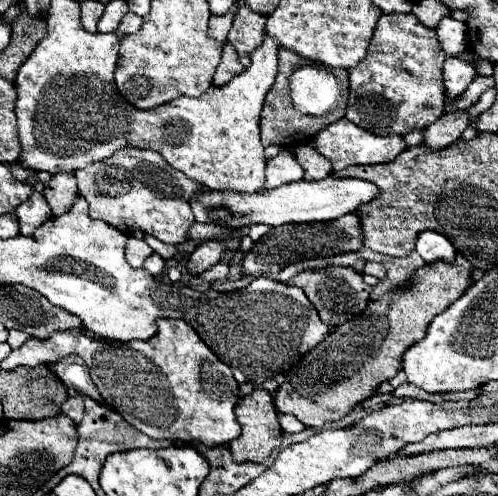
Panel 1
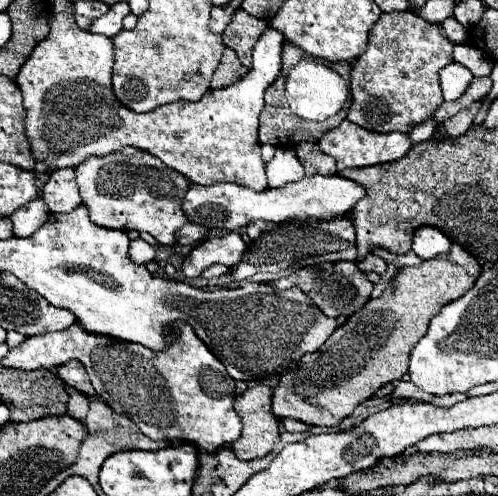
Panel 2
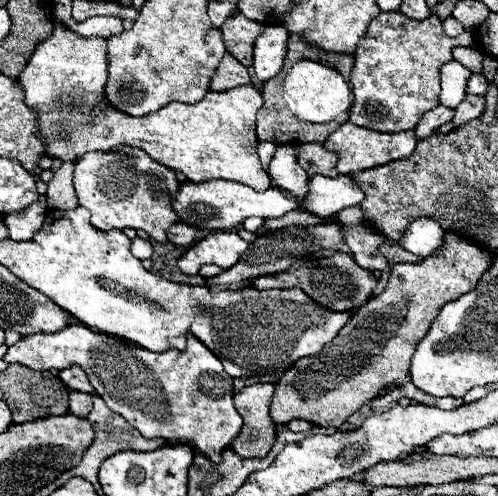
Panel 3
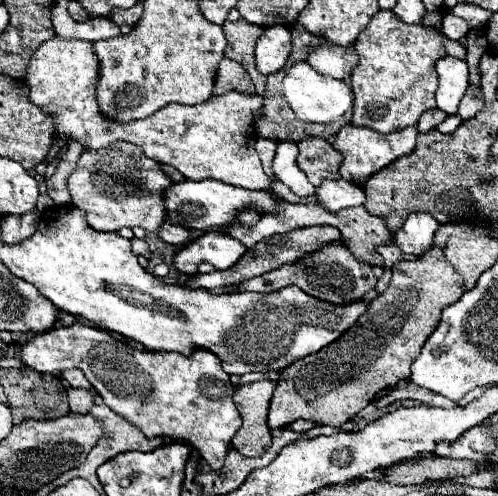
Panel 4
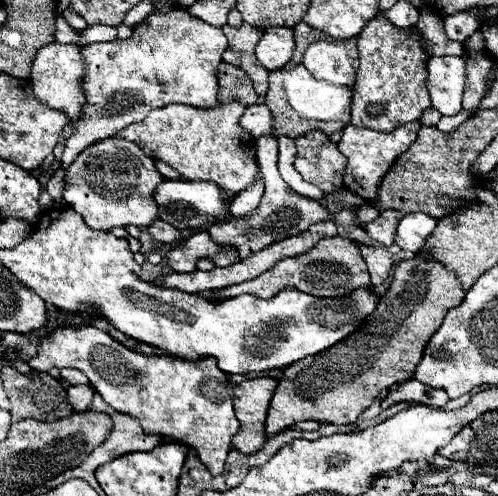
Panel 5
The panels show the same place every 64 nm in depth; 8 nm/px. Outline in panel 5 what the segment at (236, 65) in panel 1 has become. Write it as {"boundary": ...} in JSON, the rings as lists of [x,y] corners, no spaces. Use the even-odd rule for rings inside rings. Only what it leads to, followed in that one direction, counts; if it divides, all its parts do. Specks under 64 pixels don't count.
{"boundary":[[[220,64],[220,74],[218,74],[218,84],[220,84],[220,102],[232,102],[238,100],[244,106],[256,104],[258,96],[252,88],[252,82],[244,74],[244,70],[232,66],[232,64]]]}

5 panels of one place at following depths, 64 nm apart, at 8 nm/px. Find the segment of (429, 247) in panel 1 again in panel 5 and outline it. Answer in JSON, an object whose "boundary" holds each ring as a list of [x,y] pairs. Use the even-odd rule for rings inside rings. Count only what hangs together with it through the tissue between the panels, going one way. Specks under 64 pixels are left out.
{"boundary":[[[414,212],[414,214],[408,214],[400,220],[398,224],[398,234],[396,234],[396,244],[402,248],[402,250],[412,250],[412,252],[418,252],[426,238],[432,234],[436,226],[436,220],[432,216],[426,216],[422,212]]]}

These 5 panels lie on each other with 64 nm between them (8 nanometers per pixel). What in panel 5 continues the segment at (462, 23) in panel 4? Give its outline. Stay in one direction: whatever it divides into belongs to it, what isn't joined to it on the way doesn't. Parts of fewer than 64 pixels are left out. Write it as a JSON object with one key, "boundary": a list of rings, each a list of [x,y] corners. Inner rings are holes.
{"boundary":[[[472,8],[472,10],[460,12],[460,14],[452,14],[452,16],[444,18],[444,26],[446,26],[446,34],[450,40],[464,42],[476,30],[480,30],[480,26],[482,26],[480,12],[478,12],[478,8]]]}

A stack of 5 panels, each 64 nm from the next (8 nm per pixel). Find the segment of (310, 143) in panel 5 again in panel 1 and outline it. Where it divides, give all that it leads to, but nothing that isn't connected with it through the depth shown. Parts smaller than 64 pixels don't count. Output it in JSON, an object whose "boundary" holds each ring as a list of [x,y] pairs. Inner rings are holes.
{"boundary":[[[300,144],[296,148],[296,160],[304,168],[306,180],[320,180],[332,174],[332,162],[324,158],[316,148],[312,148],[312,144]]]}

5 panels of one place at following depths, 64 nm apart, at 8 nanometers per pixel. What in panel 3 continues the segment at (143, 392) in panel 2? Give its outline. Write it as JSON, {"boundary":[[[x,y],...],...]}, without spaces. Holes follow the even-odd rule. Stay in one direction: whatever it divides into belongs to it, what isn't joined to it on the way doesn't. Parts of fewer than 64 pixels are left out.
{"boundary":[[[72,324],[52,334],[32,334],[18,340],[16,344],[8,346],[4,362],[8,364],[16,362],[40,372],[64,370],[72,364],[78,364],[86,372],[88,380],[94,384],[96,392],[102,396],[106,406],[112,412],[120,414],[124,420],[128,420],[128,424],[132,424],[136,430],[140,430],[144,438],[164,438],[164,440],[186,442],[194,446],[196,450],[200,450],[214,464],[222,462],[220,452],[230,446],[230,442],[238,436],[242,428],[242,416],[238,414],[232,402],[232,396],[234,396],[232,378],[224,372],[222,362],[194,336],[188,336],[188,348],[184,352],[168,350],[162,354],[154,354],[122,338],[116,338],[110,334],[106,336],[90,328],[84,328],[84,324]]]}

